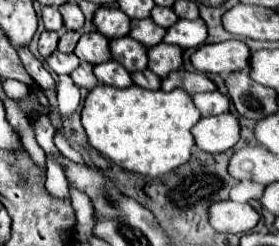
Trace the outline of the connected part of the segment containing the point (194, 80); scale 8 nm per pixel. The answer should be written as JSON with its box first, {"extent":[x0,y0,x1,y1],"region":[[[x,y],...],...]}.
{"extent":[161,69,215,95],"region":[[[177,69],[173,73],[169,73],[165,79],[163,79],[163,85],[161,89],[163,91],[171,91],[171,89],[185,89],[189,95],[195,95],[195,93],[201,93],[201,91],[215,91],[215,83],[205,75],[205,73],[199,73],[199,71],[185,71],[185,69]]]}

